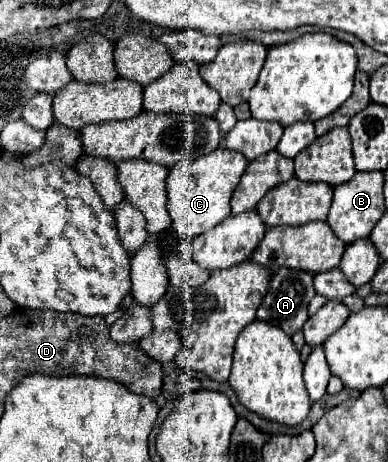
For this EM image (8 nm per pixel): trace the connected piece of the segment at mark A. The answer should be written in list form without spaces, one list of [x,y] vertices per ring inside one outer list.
[[[279,268],[273,274],[273,278],[269,282],[269,292],[265,294],[265,300],[261,302],[261,306],[257,310],[257,320],[267,322],[269,326],[277,326],[287,336],[293,336],[297,330],[301,330],[301,326],[309,318],[307,306],[309,306],[313,296],[315,296],[313,274],[303,272],[303,270],[293,270],[293,268]]]

